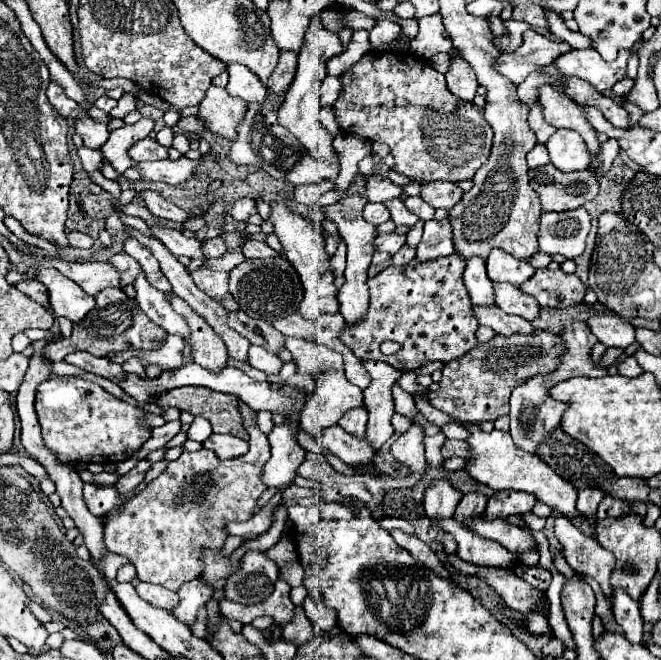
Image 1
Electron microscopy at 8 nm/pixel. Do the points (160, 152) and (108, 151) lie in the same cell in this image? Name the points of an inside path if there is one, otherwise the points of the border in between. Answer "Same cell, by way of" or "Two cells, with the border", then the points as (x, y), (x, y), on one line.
Two cells, with the border (132, 160), (131, 157), (128, 156), (129, 147), (131, 147), (132, 144), (137, 143), (137, 141), (141, 141), (141, 139), (146, 139), (149, 136)

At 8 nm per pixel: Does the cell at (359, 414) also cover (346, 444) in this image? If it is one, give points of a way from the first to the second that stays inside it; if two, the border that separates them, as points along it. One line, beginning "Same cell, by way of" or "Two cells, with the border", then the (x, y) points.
Two cells, with the border (339, 424), (339, 427), (342, 427), (344, 432), (356, 437), (358, 440), (366, 438)

